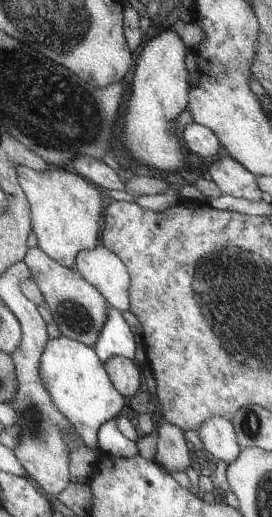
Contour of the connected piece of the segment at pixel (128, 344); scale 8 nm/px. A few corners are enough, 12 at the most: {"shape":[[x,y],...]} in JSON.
{"shape":[[108,306],[92,346],[103,366],[132,359],[135,346],[121,312]]}

